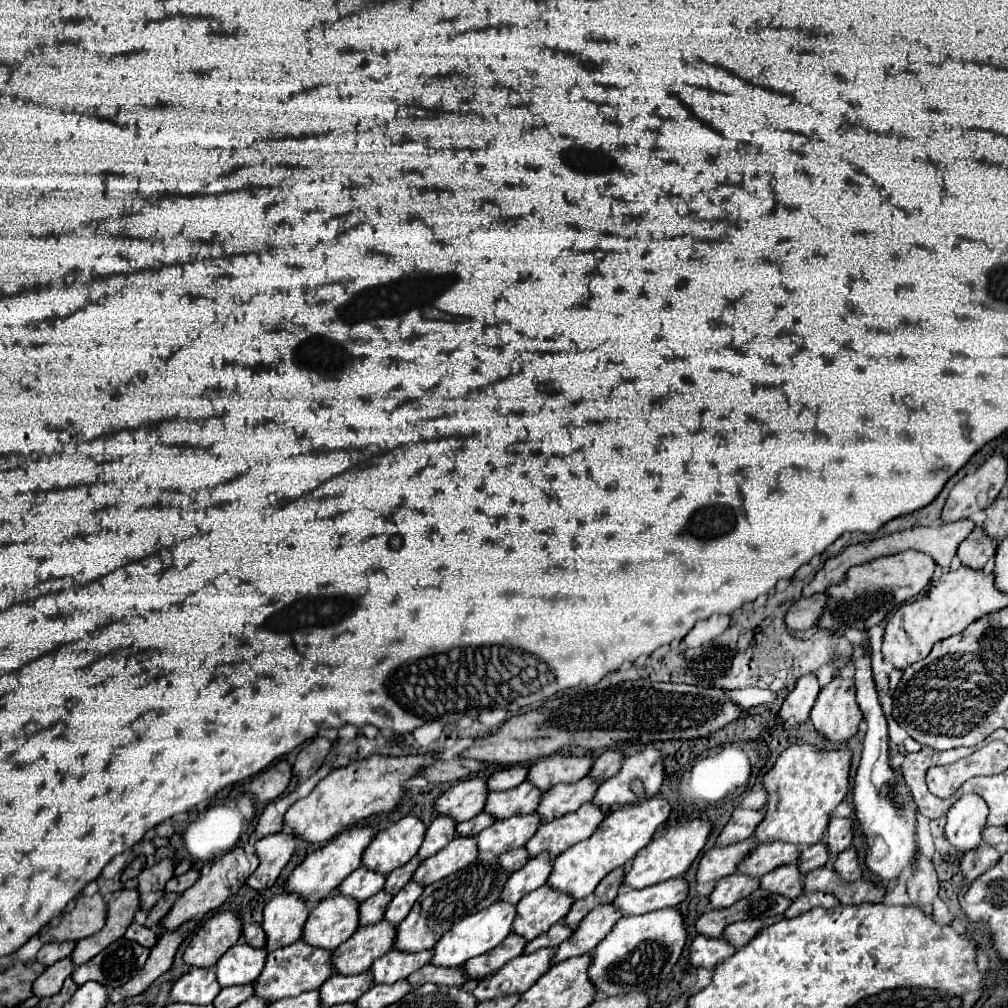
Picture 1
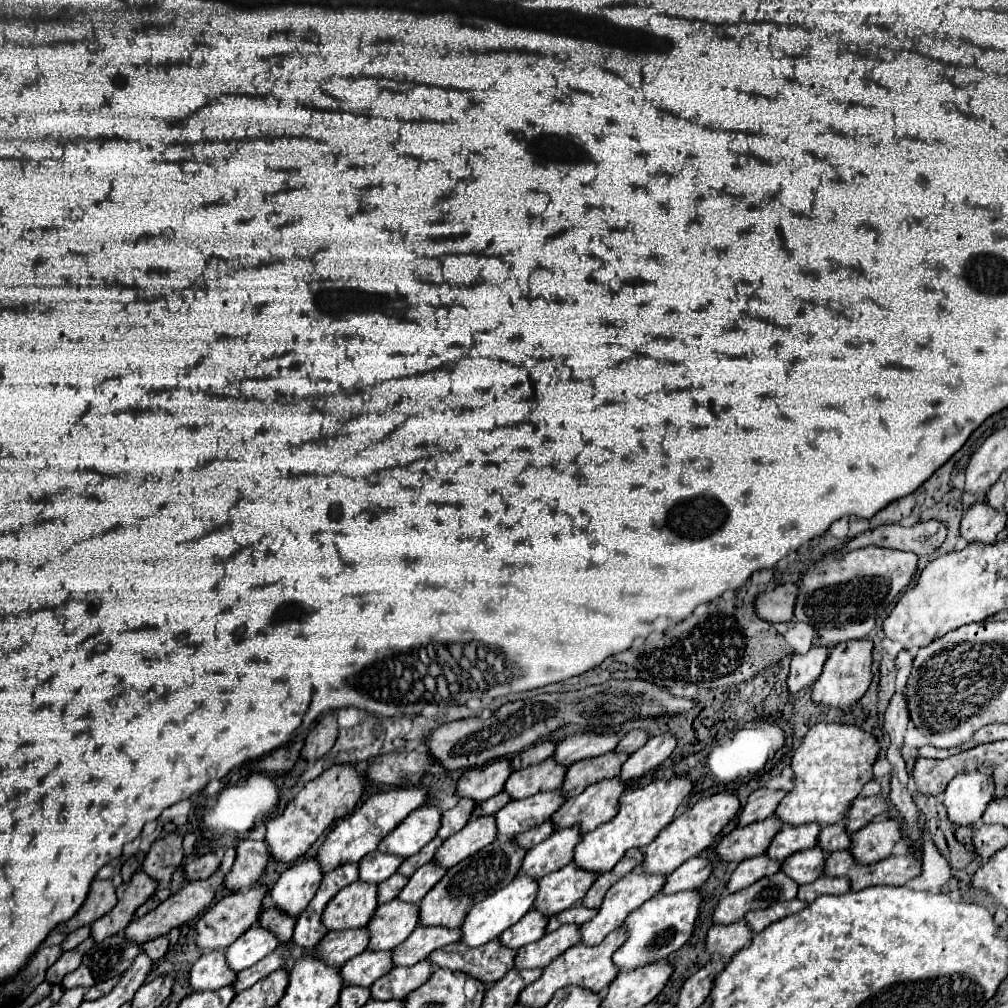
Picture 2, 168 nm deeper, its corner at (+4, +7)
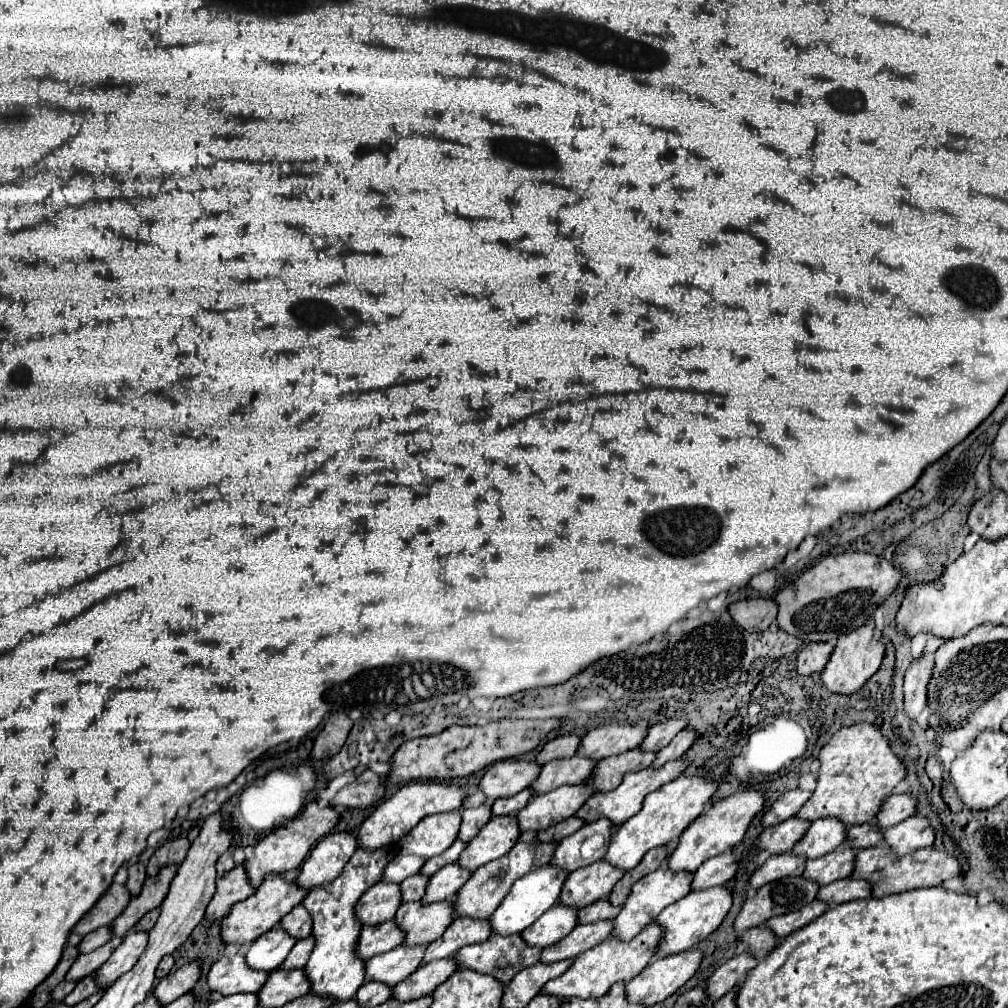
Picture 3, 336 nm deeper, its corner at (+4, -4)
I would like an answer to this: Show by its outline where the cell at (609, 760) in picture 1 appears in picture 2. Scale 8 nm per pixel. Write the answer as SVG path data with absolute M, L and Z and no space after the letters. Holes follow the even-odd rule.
M630 730L630 732L620 740L620 744L618 744L616 750L632 754L632 752L636 752L638 748L642 748L642 744L646 744L646 738L650 738L650 734L644 732L644 730Z

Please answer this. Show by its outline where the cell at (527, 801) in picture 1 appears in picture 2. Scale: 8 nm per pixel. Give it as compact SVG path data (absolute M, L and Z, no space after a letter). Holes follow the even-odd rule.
M550 756L542 760L542 764L532 764L530 768L514 772L508 778L504 792L510 794L510 798L528 798L534 796L536 792L560 788L564 776L566 768L562 768L562 764L554 764L554 758Z

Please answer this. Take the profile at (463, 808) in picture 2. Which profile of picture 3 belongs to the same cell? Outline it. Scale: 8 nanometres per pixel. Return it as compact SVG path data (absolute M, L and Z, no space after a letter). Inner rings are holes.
M488 801L482 803L482 805L476 807L476 809L464 809L464 813L462 813L462 823L460 823L460 831L458 831L458 839L464 841L464 843L470 841L470 839L480 831L480 827L486 825L488 819L492 817L490 809L492 809L492 805L490 805Z

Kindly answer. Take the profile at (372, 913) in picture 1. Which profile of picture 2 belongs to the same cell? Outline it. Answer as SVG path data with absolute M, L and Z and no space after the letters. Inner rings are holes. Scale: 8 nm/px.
M398 872L394 876L390 876L388 880L384 880L380 886L378 886L378 902L384 904L392 898L398 896L398 892L408 884L408 878L406 876L400 876Z

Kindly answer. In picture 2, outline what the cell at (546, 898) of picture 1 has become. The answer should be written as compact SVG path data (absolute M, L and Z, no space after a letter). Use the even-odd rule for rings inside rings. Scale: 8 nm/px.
M568 864L540 880L538 898L532 908L544 916L554 916L572 904L580 904L596 878L594 872L582 872L582 868Z

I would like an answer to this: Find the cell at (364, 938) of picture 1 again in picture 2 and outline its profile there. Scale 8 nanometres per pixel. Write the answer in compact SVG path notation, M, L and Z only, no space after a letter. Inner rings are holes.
M390 900L374 912L372 920L368 922L368 930L372 934L368 950L392 950L414 928L418 926L418 904L406 904L402 900Z

